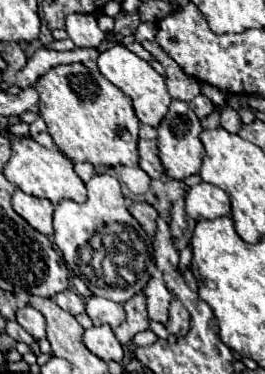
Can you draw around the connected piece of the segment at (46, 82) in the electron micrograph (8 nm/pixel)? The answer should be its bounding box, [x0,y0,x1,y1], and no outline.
[36,64,138,166]

